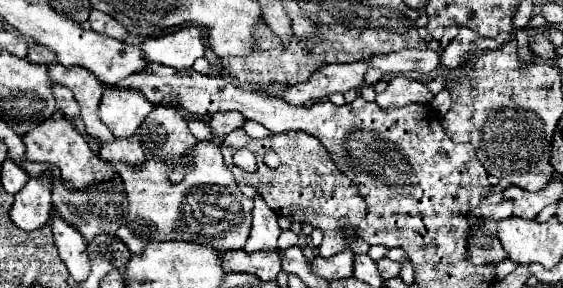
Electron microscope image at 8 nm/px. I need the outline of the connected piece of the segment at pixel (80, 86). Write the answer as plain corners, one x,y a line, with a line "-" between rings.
54,62
54,64
48,64
48,72
56,84
62,84
74,92
74,96
80,104
80,110
82,110
80,114
86,124
86,132
90,136
94,136
96,140
100,140
102,144
110,142
114,138
114,134
98,118
98,104
100,104
100,96
104,92
104,84
98,82
82,66
62,66
62,64

